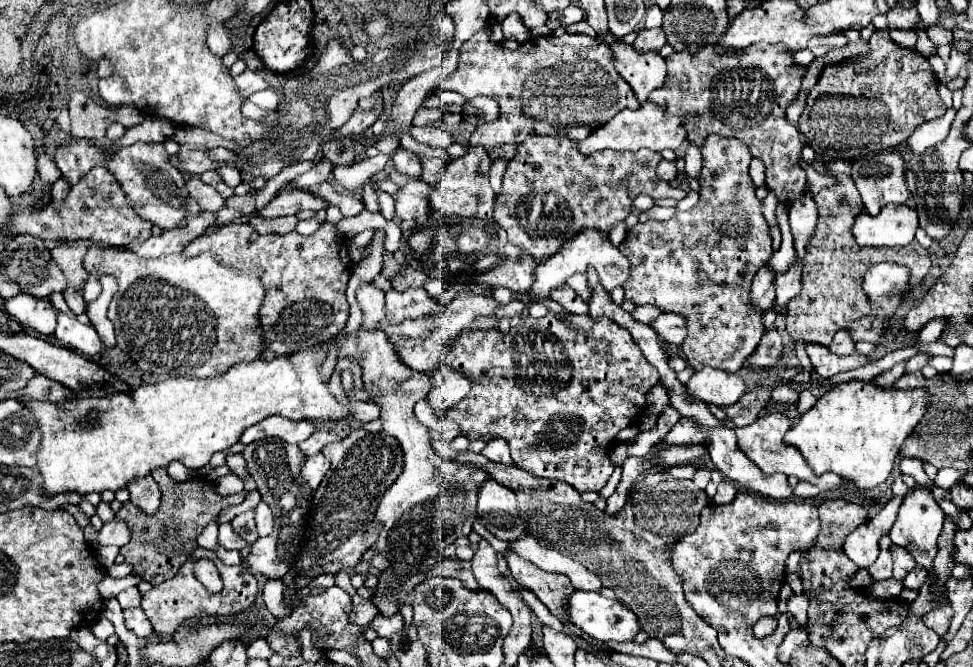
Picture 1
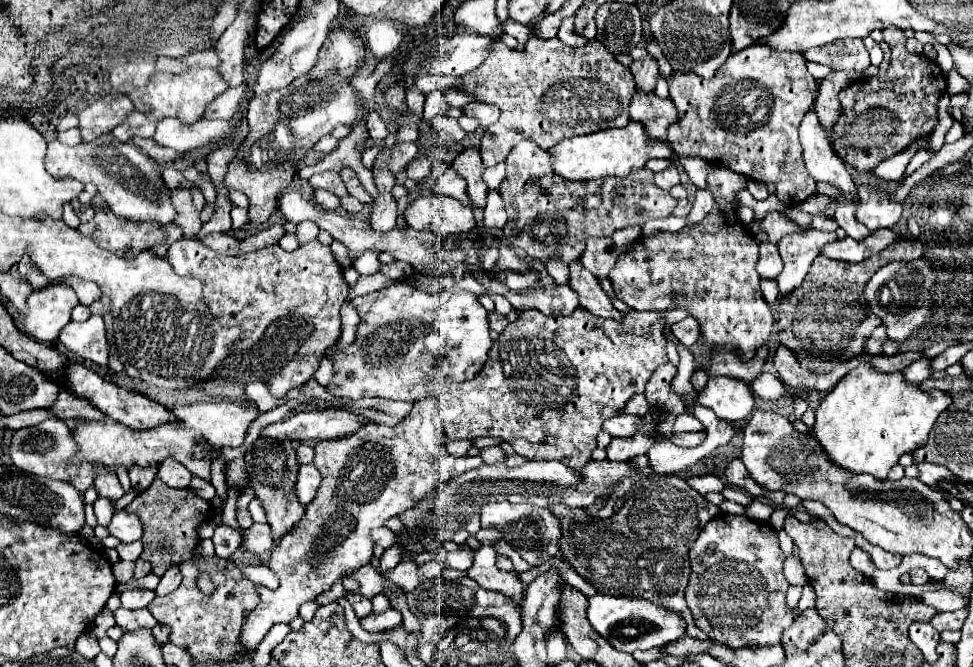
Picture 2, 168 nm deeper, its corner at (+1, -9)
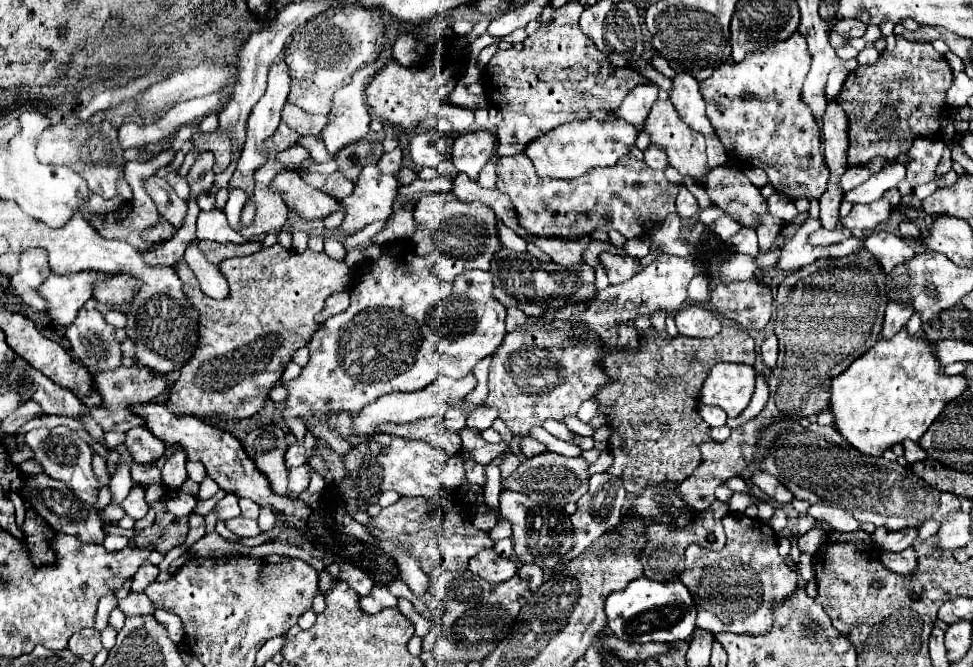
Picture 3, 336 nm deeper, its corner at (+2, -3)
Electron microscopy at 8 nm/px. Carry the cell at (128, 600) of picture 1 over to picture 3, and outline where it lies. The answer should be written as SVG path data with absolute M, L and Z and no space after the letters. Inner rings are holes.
M144 562L144 564L138 568L138 572L134 574L134 578L132 578L132 592L144 592L144 588L146 588L150 582L156 580L158 572L160 572L158 566L154 566L154 564L150 564L150 562Z

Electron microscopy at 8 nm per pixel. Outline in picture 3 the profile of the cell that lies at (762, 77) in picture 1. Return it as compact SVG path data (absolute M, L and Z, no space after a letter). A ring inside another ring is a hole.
M796 32L792 34L792 38L778 42L776 46L770 46L760 54L748 54L738 64L734 62L724 64L714 72L714 76L708 78L706 114L708 114L708 120L712 122L716 136L724 144L726 152L736 152L734 162L762 168L768 174L768 184L776 192L782 192L792 200L796 198L818 200L824 194L830 178L828 166L820 150L822 146L820 124L816 122L816 118L812 118L810 108L802 100L802 84L810 70L810 60L812 56L808 52L804 36Z

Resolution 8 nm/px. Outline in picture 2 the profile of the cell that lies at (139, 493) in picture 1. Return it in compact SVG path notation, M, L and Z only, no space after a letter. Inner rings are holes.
M131 468L131 470L129 470L129 478L131 478L133 490L135 490L137 494L145 492L145 490L151 486L155 474L157 474L157 468Z

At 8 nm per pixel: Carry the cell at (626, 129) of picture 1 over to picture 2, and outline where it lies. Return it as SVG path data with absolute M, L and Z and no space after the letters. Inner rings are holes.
M629 122L625 128L609 128L585 136L573 136L549 152L553 154L553 170L569 180L629 176L633 168L643 168L651 158L673 158L671 148L661 140L653 140L641 122Z

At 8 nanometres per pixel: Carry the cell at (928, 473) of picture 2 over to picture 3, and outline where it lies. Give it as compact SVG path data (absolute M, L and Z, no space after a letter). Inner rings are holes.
M904 440L904 442L902 442L902 446L904 446L904 456L906 456L908 464L914 464L914 462L918 462L918 460L924 460L924 458L928 456L928 454L924 452L924 448L922 448L918 442Z

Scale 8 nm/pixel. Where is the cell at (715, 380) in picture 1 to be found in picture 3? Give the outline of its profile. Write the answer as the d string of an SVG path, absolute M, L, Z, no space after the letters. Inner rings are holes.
M720 362L710 370L700 392L700 402L720 406L730 418L736 418L742 414L754 394L754 380L754 366Z

